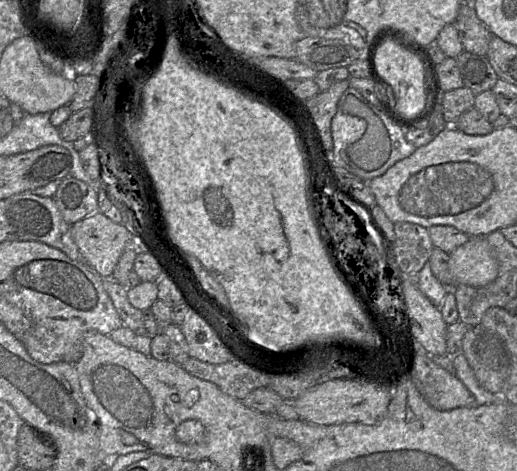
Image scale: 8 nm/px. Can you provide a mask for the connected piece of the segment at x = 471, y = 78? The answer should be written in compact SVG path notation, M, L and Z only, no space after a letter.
M464 50L455 60L463 85L476 95L493 89L499 79L486 55L477 55Z

